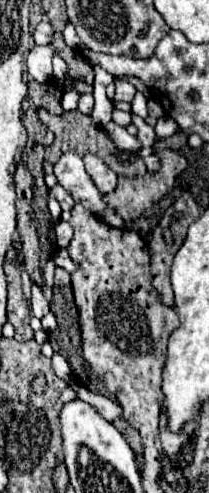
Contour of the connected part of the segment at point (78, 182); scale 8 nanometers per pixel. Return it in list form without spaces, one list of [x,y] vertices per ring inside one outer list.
[[[65,151],[59,157],[59,161],[55,163],[55,177],[57,177],[59,185],[75,199],[75,203],[81,203],[91,213],[103,215],[111,227],[117,227],[117,229],[123,227],[123,219],[107,209],[107,205],[105,205],[103,197],[97,193],[91,177],[85,173],[83,161],[77,153]]]

